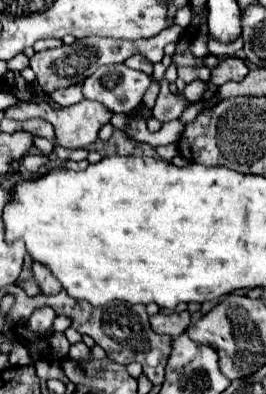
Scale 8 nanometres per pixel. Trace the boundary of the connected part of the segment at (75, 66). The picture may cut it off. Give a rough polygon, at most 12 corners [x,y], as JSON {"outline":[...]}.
{"outline":[[174,25],[152,39],[76,39],[30,57],[46,93],[142,53],[152,63],[182,39]]}

